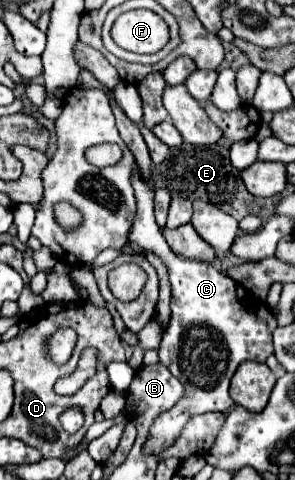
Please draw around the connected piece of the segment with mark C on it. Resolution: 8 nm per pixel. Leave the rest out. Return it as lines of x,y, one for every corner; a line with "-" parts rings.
134,168
132,186
136,196
136,214
134,226
128,234
128,244
140,246
142,252
158,254
158,258
162,258
168,268
168,278
172,286
172,318
166,334
162,336
158,354
160,362
178,380
182,380
186,388
184,400
180,400
172,410
162,412
150,426
150,434
144,444
144,454
150,456
170,448
180,438
182,428
192,416
206,412
226,412
234,406
234,400
228,394
230,378
234,376
240,362
266,362
266,358
274,354
272,330
276,328
276,318
238,282
224,276
216,264
176,256
166,244
154,220
154,186
140,176
138,168

